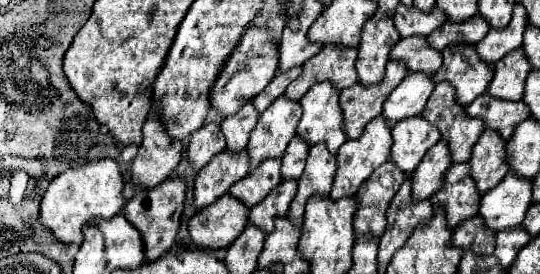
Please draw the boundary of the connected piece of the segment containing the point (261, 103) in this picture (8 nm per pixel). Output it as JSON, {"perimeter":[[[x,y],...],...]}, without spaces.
{"perimeter":[[[298,66],[296,70],[286,70],[286,72],[276,74],[274,80],[272,80],[272,82],[270,82],[270,84],[252,100],[254,106],[258,108],[258,112],[264,112],[280,94],[284,94],[286,88],[288,88],[288,84],[290,84],[294,78],[298,78],[300,72],[302,72],[302,68]]]}

